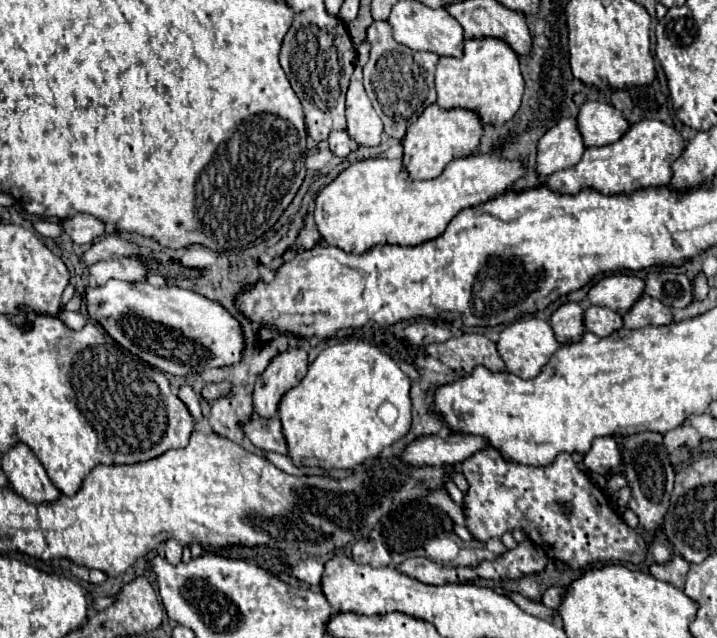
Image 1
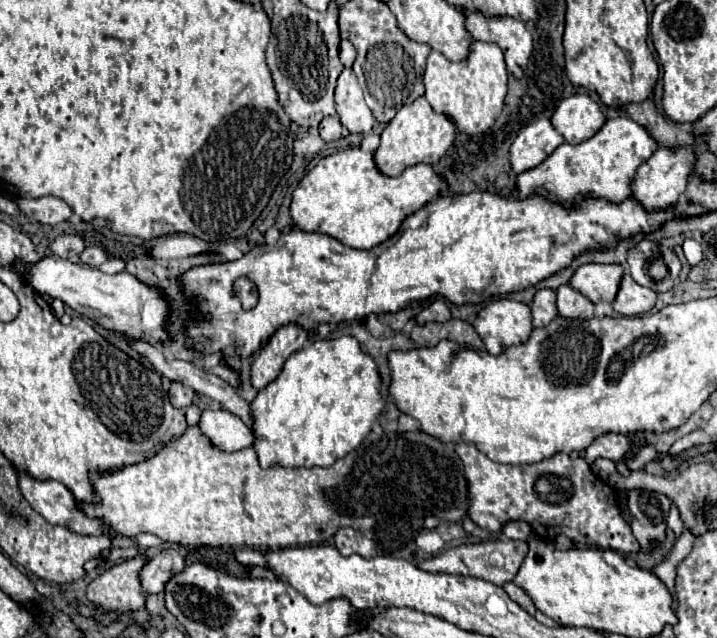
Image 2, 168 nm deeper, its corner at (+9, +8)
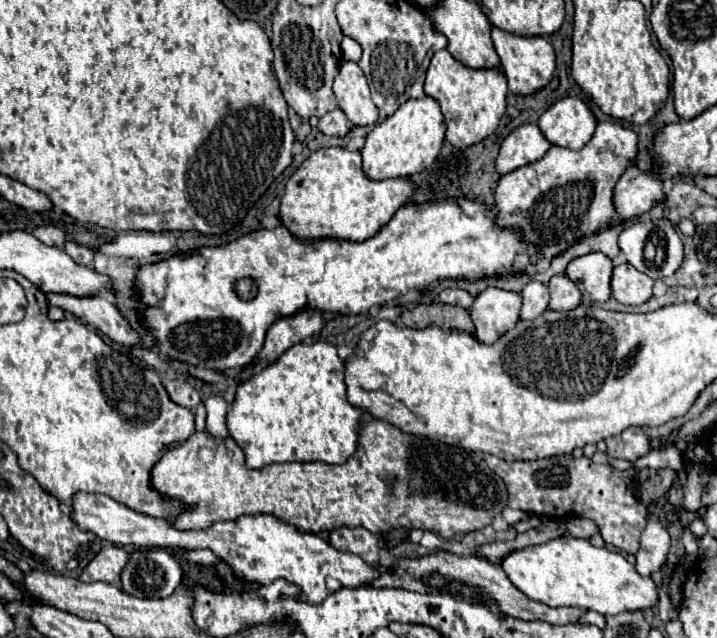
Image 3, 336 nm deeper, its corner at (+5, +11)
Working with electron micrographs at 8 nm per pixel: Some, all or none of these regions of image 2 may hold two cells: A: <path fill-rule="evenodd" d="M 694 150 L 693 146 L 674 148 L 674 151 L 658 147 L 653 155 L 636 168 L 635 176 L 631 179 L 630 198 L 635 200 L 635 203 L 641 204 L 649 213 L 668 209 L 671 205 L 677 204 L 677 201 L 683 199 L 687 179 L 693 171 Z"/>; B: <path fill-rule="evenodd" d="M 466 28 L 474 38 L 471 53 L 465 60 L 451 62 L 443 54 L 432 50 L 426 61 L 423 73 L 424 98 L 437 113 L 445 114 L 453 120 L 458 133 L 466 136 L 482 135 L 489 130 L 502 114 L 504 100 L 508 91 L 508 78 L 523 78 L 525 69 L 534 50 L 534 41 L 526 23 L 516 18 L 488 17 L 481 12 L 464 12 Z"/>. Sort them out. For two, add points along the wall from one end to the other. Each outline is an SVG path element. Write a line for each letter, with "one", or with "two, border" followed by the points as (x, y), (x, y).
A: one
B: two, border (474, 41), (493, 43), (502, 53), (506, 71), (510, 74)

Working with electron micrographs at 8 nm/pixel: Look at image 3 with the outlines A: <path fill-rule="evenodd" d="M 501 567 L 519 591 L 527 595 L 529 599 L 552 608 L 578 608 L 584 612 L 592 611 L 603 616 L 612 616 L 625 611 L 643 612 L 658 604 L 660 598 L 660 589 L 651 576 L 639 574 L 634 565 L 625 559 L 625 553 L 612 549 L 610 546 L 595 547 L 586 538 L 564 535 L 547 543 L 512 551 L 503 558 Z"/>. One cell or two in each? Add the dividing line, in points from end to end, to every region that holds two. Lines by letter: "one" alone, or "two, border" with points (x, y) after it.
A: one

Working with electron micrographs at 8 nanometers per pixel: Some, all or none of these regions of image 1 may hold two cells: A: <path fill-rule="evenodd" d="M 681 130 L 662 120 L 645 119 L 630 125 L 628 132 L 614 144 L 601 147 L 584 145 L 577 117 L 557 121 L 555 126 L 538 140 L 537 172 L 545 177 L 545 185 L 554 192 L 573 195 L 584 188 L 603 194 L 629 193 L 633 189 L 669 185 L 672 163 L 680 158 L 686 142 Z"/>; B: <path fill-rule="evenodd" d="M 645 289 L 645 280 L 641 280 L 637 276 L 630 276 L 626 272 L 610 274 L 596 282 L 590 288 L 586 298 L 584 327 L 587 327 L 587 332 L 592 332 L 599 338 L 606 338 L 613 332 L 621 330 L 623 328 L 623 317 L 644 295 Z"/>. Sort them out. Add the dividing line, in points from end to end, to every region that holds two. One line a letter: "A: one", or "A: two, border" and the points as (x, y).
A: two, border (586, 146), (581, 158), (574, 165), (560, 169), (546, 178)
B: two, border (587, 304), (609, 307), (622, 317)

